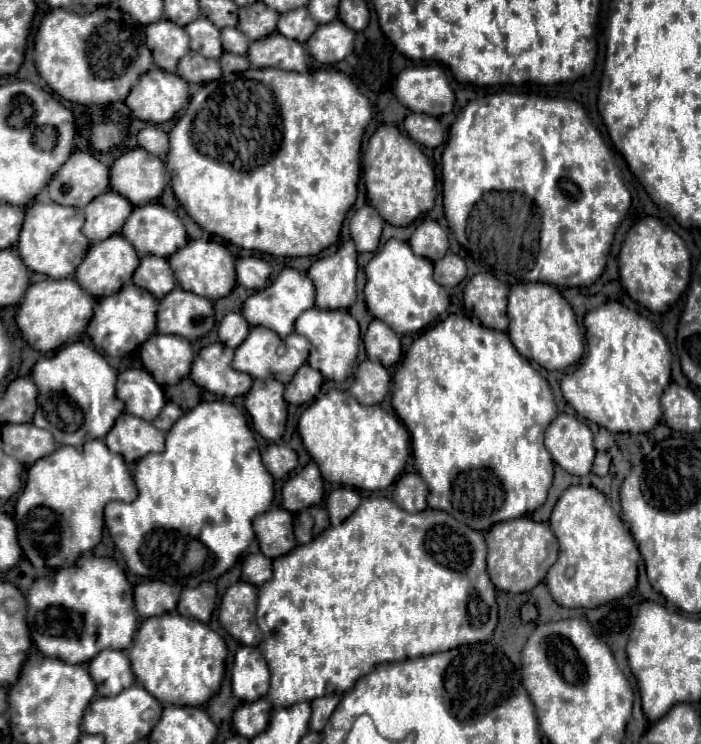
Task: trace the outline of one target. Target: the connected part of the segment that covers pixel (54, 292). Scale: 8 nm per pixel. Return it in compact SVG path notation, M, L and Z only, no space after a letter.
M58 279L58 281L42 281L28 287L16 315L18 329L24 339L38 351L48 353L62 347L70 337L84 333L88 321L92 317L94 297L88 297L74 279Z

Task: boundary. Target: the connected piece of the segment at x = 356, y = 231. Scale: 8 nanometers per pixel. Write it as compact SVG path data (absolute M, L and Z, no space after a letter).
M364 205L362 209L358 209L350 219L350 237L356 243L356 251L376 251L382 227L384 221L376 213L376 209L372 209L372 205Z

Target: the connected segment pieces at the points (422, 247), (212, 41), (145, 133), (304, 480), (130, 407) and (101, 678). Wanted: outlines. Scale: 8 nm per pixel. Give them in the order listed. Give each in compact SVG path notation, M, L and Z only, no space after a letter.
M422 219L410 239L410 247L416 255L438 261L448 251L448 235L434 219Z
M198 17L196 21L188 23L184 31L190 37L190 47L198 53L204 53L204 57L218 59L224 53L220 45L220 29L216 29L216 25L212 25L206 17Z
M146 125L144 129L140 129L138 145L160 159L164 159L168 153L168 137L158 125Z
M310 461L300 473L292 475L282 487L282 505L290 513L298 513L312 505L320 505L322 497L324 481L314 461Z
M126 369L118 375L116 389L118 399L126 403L126 411L144 421L154 421L166 401L162 387L146 369Z
M106 649L98 653L90 661L88 671L98 687L98 695L102 697L114 697L116 693L120 693L120 689L126 689L134 683L130 661L122 651Z

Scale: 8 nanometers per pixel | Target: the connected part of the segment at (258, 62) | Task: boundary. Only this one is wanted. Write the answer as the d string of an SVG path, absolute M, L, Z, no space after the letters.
M280 33L252 41L246 57L250 59L252 67L276 67L298 73L304 73L308 69L302 45Z

